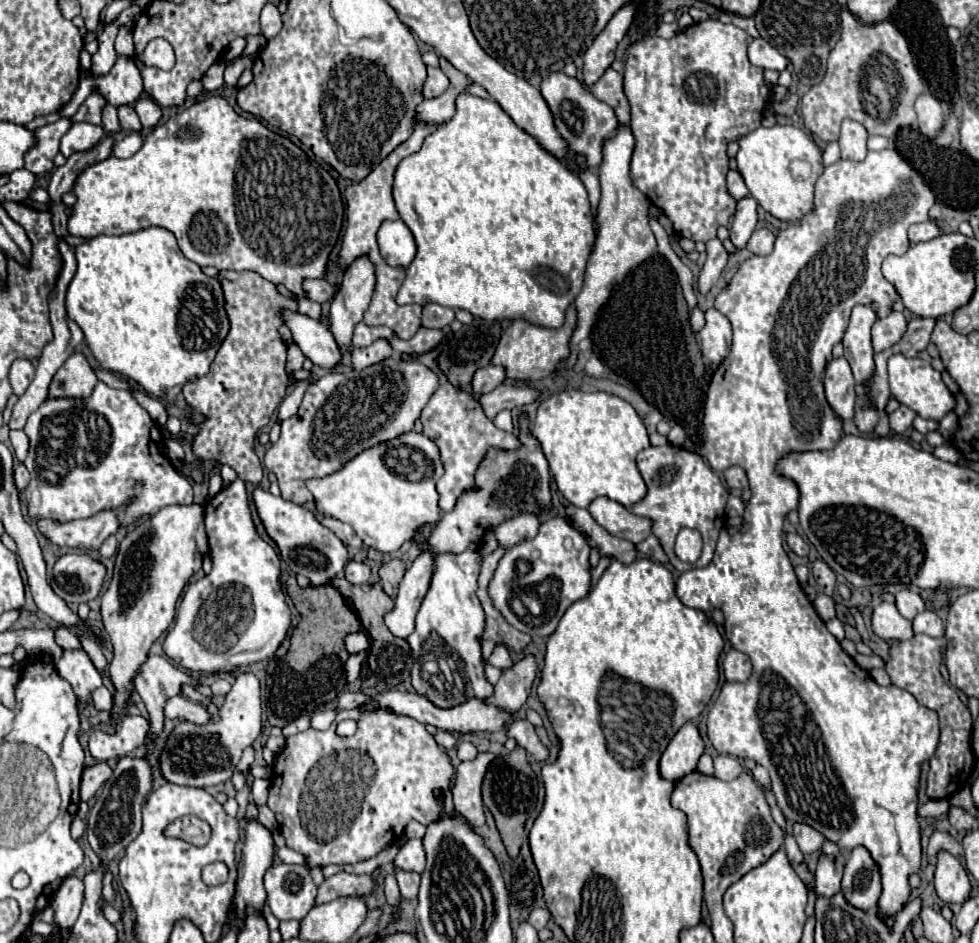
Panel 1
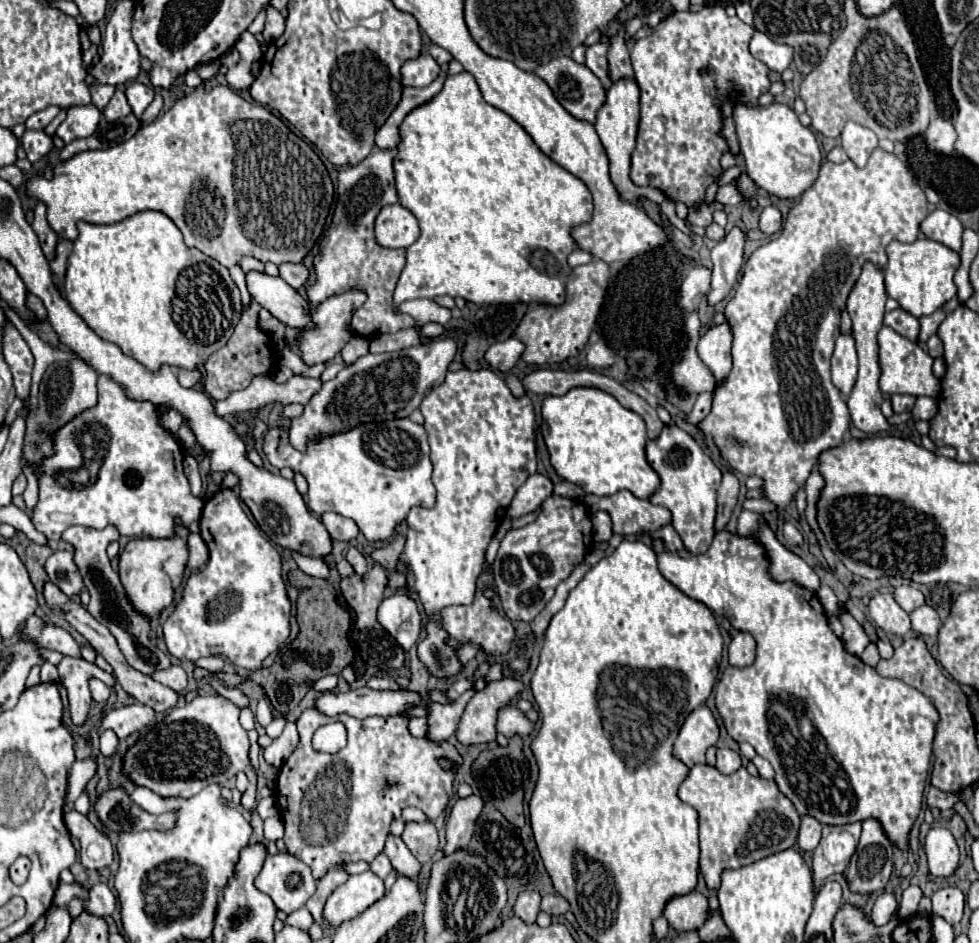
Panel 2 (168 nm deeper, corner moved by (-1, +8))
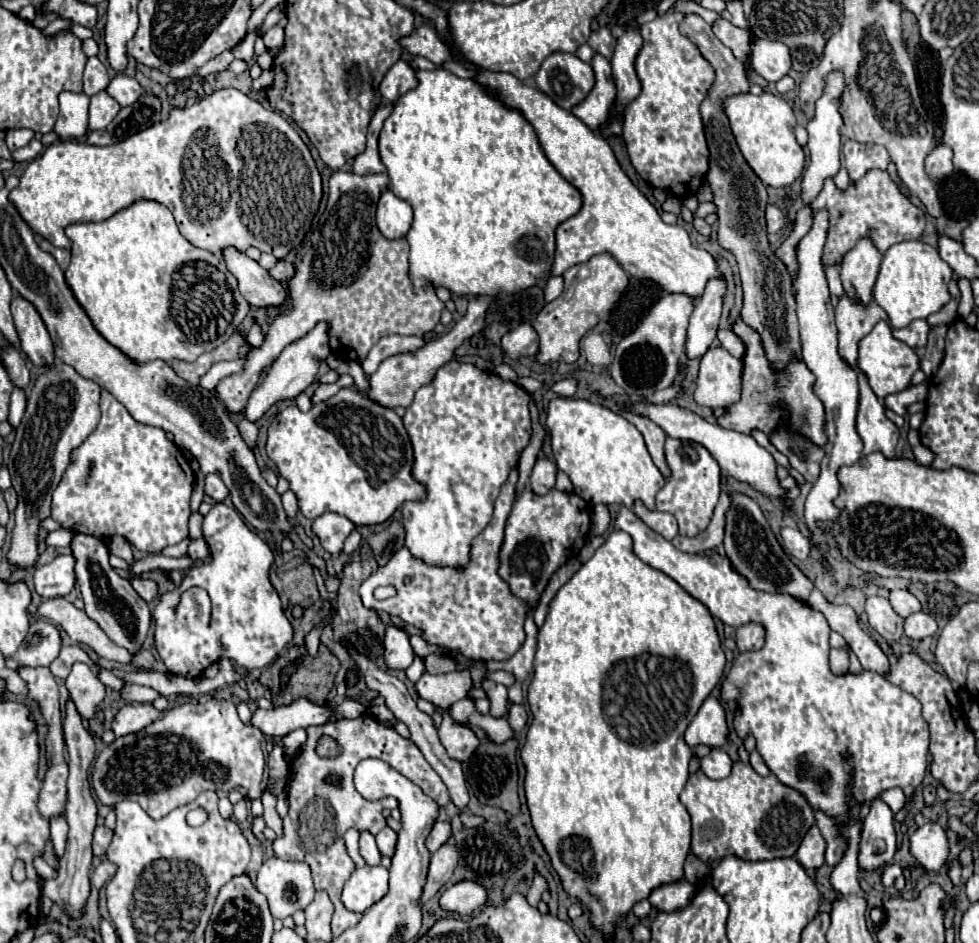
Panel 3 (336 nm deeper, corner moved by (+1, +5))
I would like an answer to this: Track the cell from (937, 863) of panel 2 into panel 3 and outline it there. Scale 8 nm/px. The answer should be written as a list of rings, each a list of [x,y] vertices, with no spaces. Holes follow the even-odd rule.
[[[926,823],[910,835],[910,853],[928,871],[938,871],[948,863],[946,831],[938,823]]]

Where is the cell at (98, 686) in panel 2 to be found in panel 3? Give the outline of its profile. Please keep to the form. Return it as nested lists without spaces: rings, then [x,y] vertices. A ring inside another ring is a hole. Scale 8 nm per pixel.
[[[76,663],[66,679],[66,687],[72,695],[72,701],[78,709],[78,713],[82,715],[82,719],[90,721],[96,713],[98,703],[104,699],[104,685],[100,683],[100,679],[90,671],[88,665],[84,663]]]

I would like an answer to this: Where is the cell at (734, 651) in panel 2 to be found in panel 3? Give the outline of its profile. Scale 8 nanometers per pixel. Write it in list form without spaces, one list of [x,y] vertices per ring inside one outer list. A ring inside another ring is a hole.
[[[746,623],[736,629],[738,651],[758,651],[764,645],[764,627],[760,623]]]

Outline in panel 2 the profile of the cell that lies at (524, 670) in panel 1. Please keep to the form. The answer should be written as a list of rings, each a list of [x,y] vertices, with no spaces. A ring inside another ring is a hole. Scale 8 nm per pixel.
[[[506,676],[502,680],[494,680],[490,682],[484,690],[476,692],[472,696],[472,700],[468,702],[464,714],[462,714],[462,720],[458,724],[458,730],[456,730],[456,736],[462,744],[480,744],[480,742],[492,742],[496,738],[496,722],[498,722],[498,712],[506,706],[506,704],[512,704],[512,700],[524,692],[524,684],[520,678],[514,678],[514,676]]]

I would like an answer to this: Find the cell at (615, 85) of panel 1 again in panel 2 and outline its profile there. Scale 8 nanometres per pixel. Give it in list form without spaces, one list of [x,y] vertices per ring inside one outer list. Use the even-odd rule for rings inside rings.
[[[620,30],[610,40],[608,66],[610,66],[612,82],[622,80],[622,78],[634,78],[634,72],[632,72],[632,66],[630,66],[630,52],[628,52],[628,48],[624,44],[624,30]]]

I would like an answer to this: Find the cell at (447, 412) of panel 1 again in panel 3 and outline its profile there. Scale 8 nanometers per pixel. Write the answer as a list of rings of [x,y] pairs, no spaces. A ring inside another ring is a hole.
[[[448,361],[440,367],[432,383],[420,387],[410,407],[402,417],[414,449],[412,477],[426,487],[424,501],[408,501],[402,505],[402,525],[406,529],[406,547],[418,559],[430,565],[466,567],[472,539],[490,523],[494,501],[508,473],[518,463],[520,451],[528,445],[532,425],[528,413],[528,393],[512,383],[500,379],[492,371],[482,371],[470,363]]]

